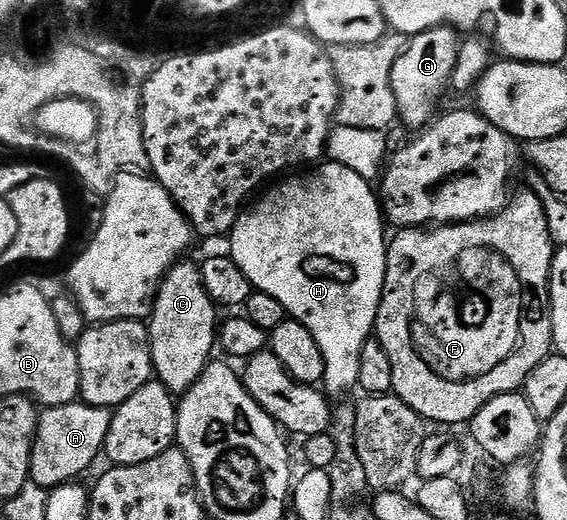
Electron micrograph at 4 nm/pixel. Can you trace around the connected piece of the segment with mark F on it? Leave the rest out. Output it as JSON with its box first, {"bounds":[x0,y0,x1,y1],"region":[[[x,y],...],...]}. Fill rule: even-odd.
{"bounds":[414,253,523,379],"region":[[[486,253],[484,270],[474,270],[474,276],[470,276],[468,270],[464,268],[464,280],[468,280],[468,284],[472,284],[472,288],[476,288],[476,292],[484,292],[484,300],[488,300],[488,308],[492,308],[492,312],[488,312],[488,320],[484,320],[484,328],[476,328],[476,332],[468,332],[468,328],[460,328],[460,316],[456,316],[456,304],[452,304],[454,316],[446,316],[448,320],[444,320],[444,316],[440,316],[432,330],[432,326],[428,326],[422,320],[422,310],[418,306],[414,333],[415,346],[424,350],[427,361],[437,371],[443,372],[446,377],[456,379],[485,373],[501,357],[505,356],[509,349],[516,349],[516,343],[520,339],[523,287],[518,282],[518,274],[513,274],[512,269],[499,260],[499,257]],[[436,328],[440,328],[442,332],[436,332]]]}

